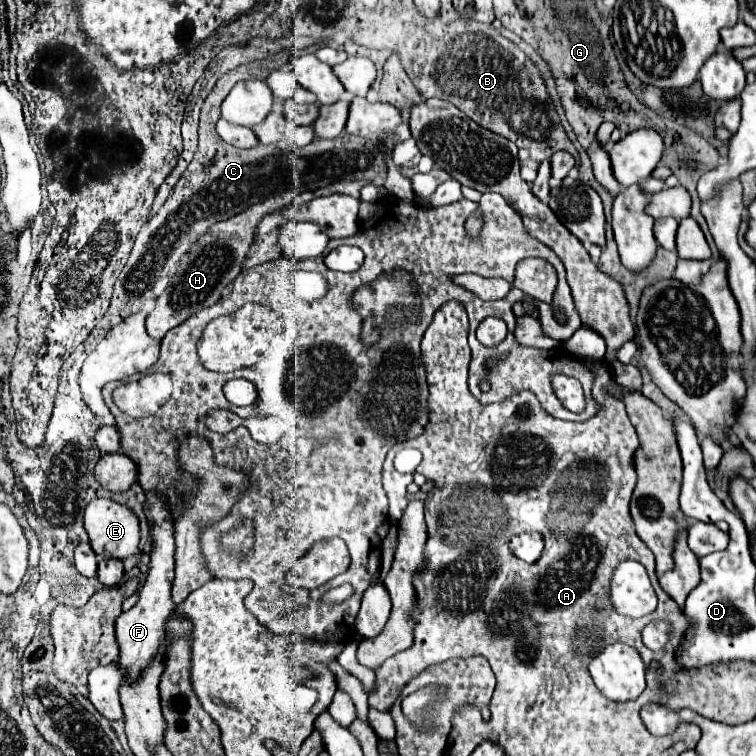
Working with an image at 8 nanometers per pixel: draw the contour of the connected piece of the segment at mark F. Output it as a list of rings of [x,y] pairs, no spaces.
[[[147,493],[143,509],[147,513],[147,521],[153,523],[151,527],[153,553],[151,553],[151,563],[149,563],[149,575],[145,579],[143,589],[139,591],[137,605],[117,617],[117,643],[119,643],[117,663],[129,681],[137,681],[141,673],[151,665],[155,655],[159,655],[159,645],[167,633],[163,621],[167,619],[167,613],[171,613],[173,609],[173,601],[171,601],[171,581],[173,581],[173,571],[175,571],[173,523],[155,493]]]

